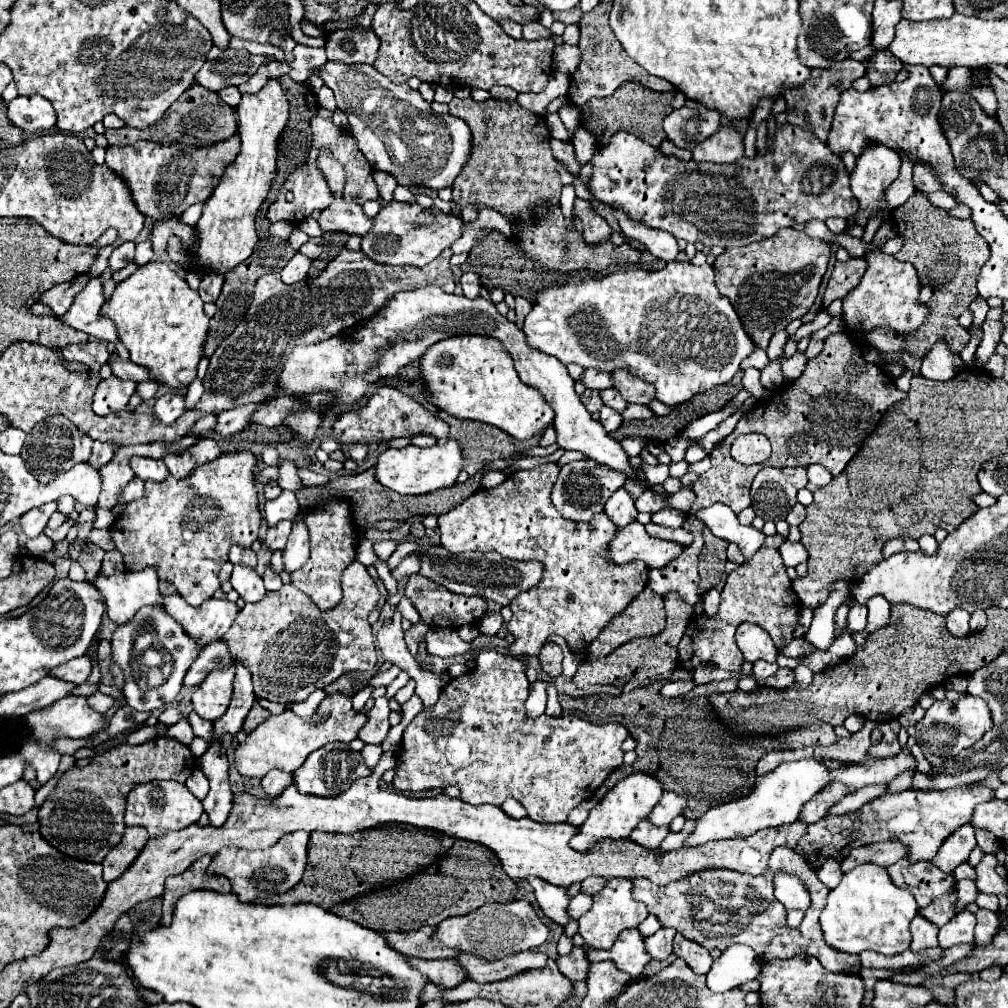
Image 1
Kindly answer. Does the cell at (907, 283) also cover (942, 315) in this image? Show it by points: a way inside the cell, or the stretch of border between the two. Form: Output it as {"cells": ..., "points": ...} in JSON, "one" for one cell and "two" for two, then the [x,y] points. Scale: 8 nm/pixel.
{"cells":"two","points":[[908,338],[909,336],[913,335],[913,332],[916,332],[919,328],[922,328],[927,323],[927,320],[930,319],[932,310],[928,303]]}

